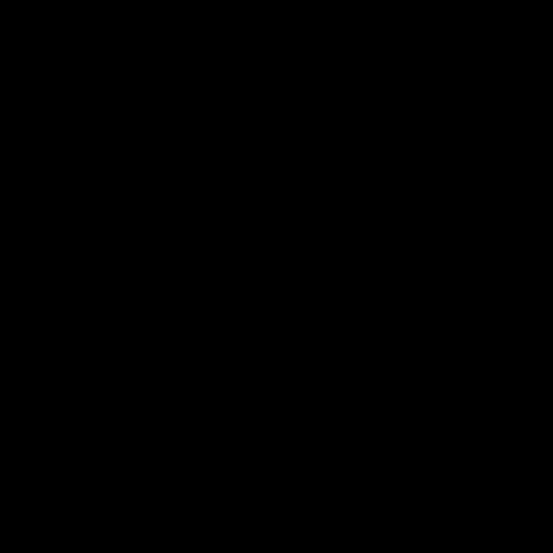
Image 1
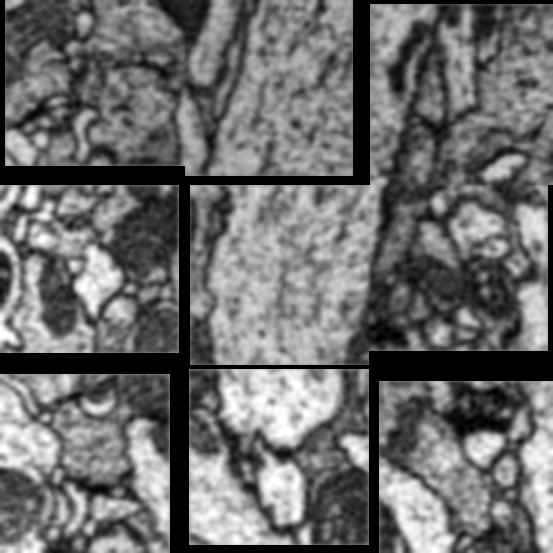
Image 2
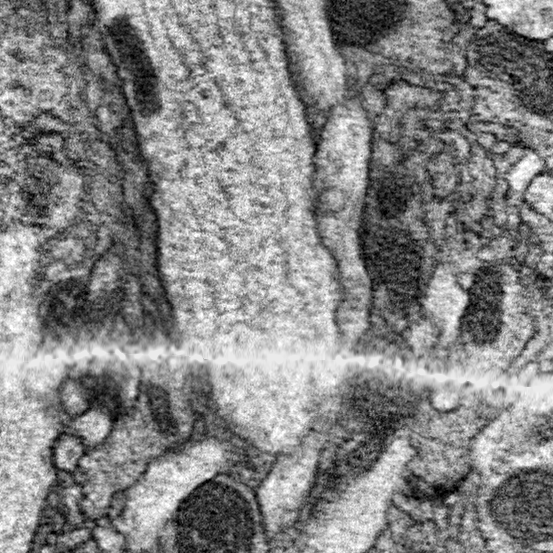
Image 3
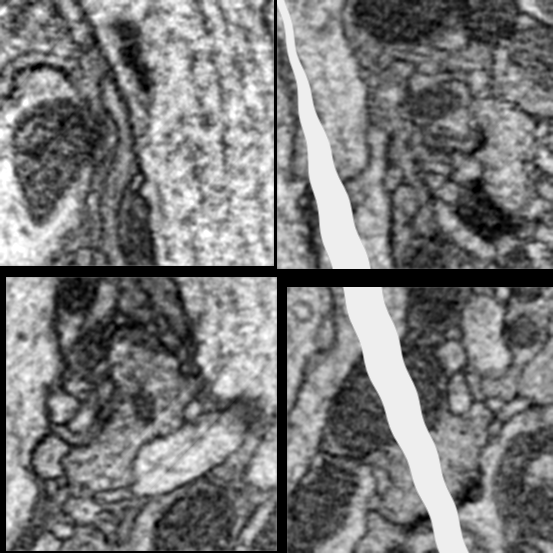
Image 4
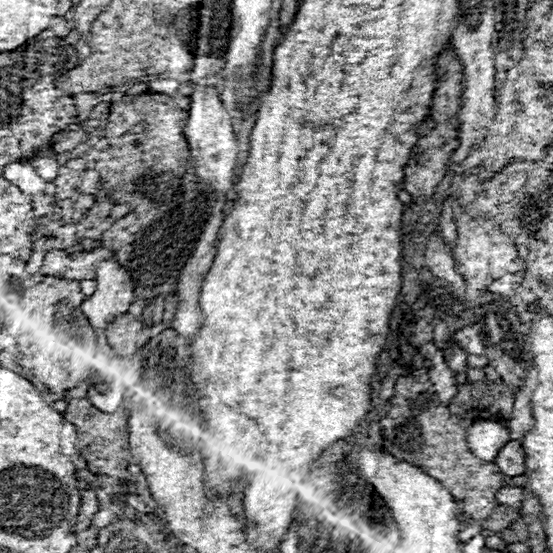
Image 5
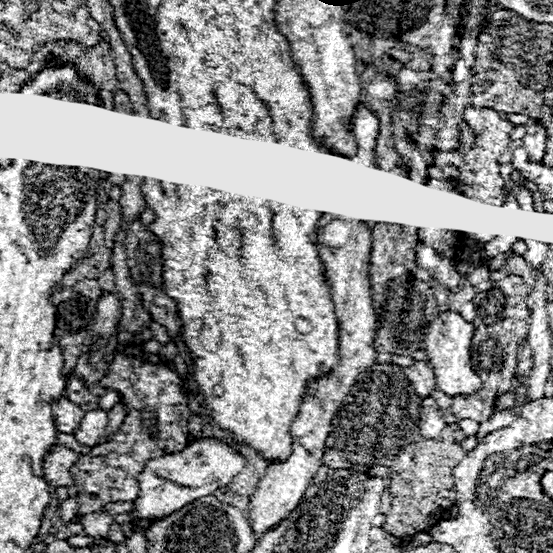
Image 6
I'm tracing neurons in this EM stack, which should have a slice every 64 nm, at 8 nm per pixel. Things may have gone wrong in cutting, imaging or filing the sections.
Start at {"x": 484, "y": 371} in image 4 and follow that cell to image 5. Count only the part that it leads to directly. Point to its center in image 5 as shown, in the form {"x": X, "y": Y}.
{"x": 114, "y": 293}

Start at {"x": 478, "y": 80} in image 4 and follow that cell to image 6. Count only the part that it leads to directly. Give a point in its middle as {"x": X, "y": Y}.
{"x": 460, "y": 73}

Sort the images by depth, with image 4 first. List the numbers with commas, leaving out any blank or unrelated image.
4, 6, 3, 2, 5

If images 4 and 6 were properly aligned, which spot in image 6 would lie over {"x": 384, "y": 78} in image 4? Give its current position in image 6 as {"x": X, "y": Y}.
{"x": 376, "y": 75}

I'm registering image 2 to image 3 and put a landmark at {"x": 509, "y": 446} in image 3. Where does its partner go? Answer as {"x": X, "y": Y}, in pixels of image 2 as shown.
{"x": 27, "y": 448}

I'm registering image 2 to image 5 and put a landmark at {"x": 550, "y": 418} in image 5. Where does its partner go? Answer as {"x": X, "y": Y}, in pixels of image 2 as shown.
{"x": 551, "y": 427}

